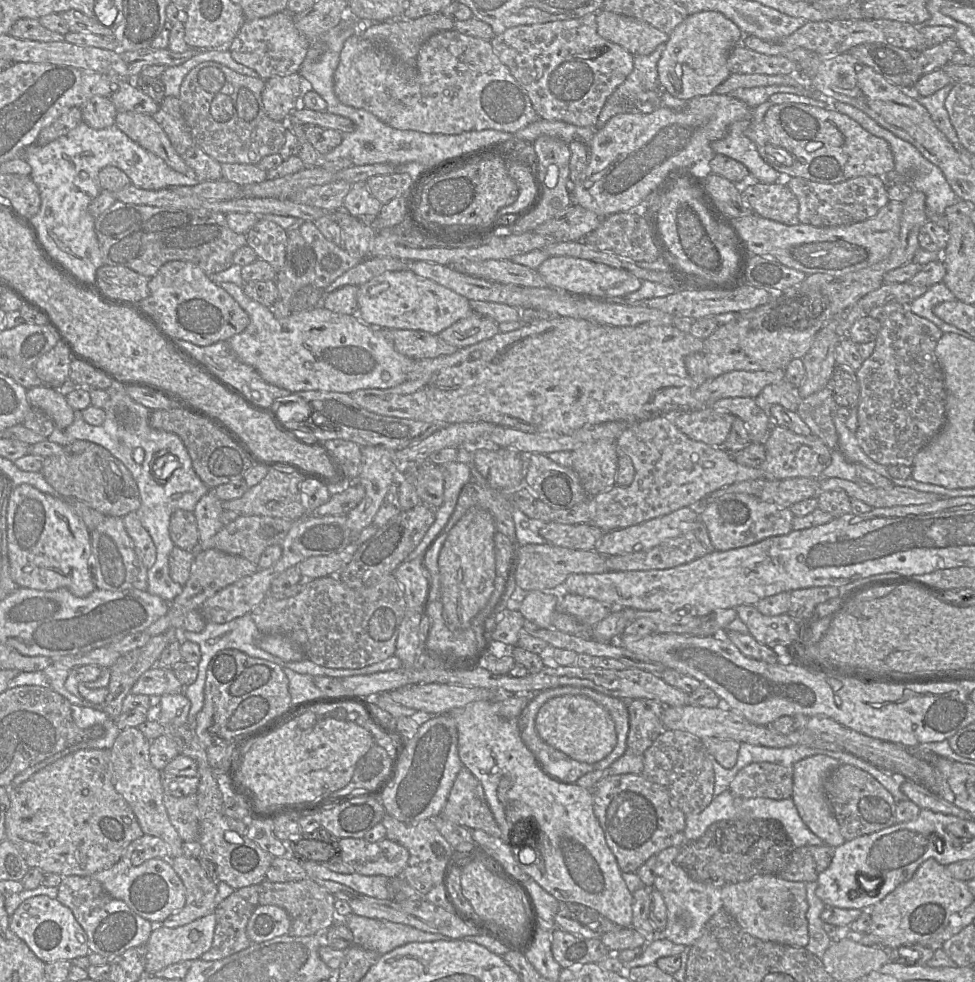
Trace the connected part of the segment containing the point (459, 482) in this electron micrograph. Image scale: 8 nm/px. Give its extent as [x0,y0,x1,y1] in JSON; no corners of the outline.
[406,461,471,561]

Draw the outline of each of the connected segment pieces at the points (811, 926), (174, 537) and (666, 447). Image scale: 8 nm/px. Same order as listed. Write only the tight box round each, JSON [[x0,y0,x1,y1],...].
[[805,881,831,958],[169,510,199,551],[590,414,764,533]]

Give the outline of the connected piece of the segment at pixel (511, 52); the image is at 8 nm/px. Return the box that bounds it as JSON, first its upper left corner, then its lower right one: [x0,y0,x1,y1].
[490,13,634,127]

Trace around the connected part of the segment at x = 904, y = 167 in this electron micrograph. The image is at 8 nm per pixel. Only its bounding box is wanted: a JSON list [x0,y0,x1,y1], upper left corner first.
[826,97,958,220]

